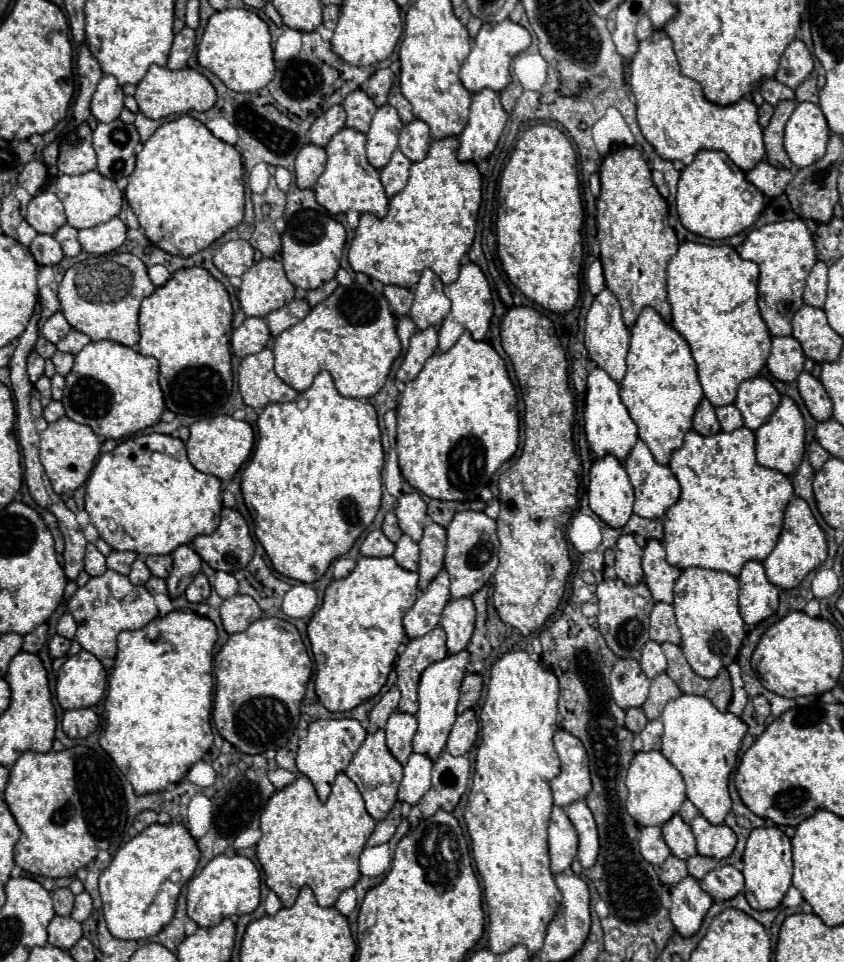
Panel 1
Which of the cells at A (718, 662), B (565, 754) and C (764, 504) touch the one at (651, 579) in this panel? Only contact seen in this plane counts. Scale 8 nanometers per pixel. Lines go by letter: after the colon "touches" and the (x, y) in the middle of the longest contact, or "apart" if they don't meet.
A: touches (674, 585)
B: apart
C: touches (666, 559)

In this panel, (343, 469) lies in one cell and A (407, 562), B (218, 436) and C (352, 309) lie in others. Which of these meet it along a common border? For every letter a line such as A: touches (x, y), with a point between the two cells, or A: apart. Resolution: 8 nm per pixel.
A: apart
B: touches (253, 448)
C: touches (334, 386)

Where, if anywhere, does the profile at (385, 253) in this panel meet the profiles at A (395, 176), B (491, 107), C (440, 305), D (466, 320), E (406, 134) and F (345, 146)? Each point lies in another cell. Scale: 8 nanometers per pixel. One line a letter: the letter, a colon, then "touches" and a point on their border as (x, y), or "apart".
A: touches (406, 183)
B: touches (462, 160)
C: touches (434, 274)
D: touches (456, 279)
E: touches (426, 154)
F: touches (377, 216)

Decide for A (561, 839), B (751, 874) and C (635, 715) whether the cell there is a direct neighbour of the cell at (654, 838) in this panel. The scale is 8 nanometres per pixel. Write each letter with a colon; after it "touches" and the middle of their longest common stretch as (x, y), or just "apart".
A: apart
B: apart
C: apart

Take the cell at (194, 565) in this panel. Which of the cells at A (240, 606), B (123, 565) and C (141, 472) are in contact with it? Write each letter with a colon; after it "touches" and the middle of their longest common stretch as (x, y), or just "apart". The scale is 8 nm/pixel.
A: apart
B: apart
C: touches (180, 546)

